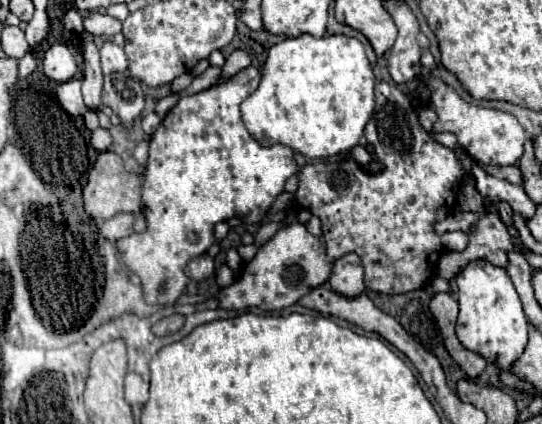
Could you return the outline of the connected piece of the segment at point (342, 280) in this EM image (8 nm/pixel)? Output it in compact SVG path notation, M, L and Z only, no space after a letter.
M346 254L334 262L332 276L328 280L330 288L346 298L354 298L366 292L364 286L364 268L358 256Z

